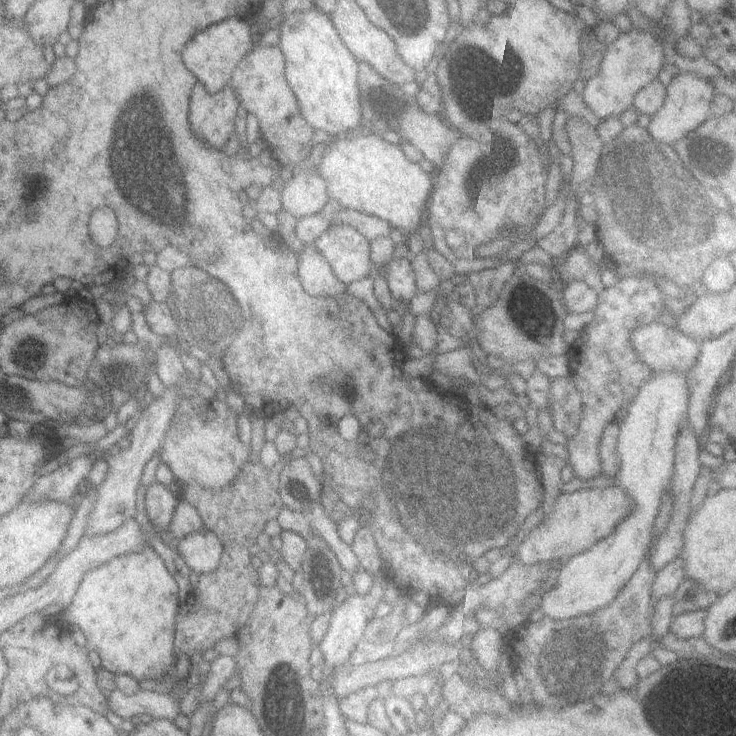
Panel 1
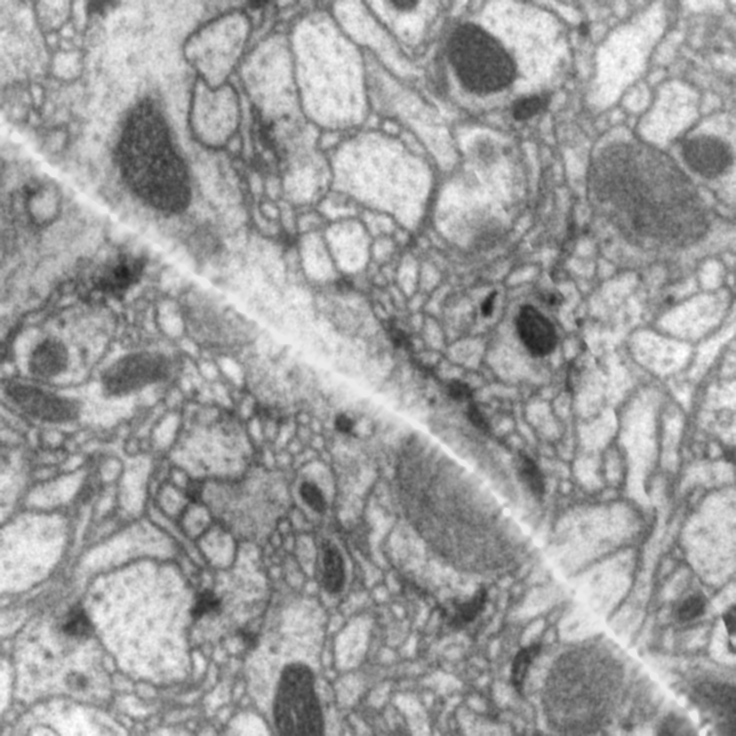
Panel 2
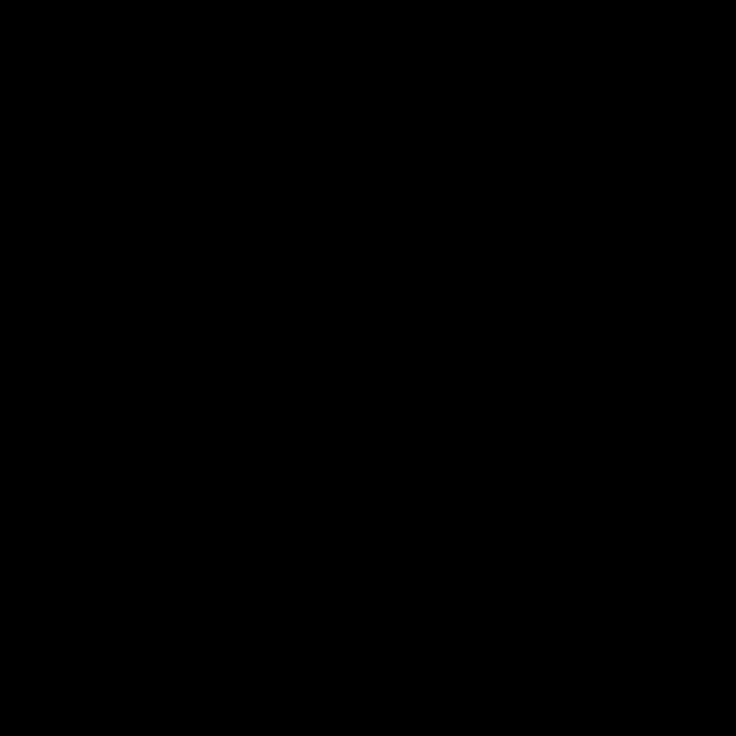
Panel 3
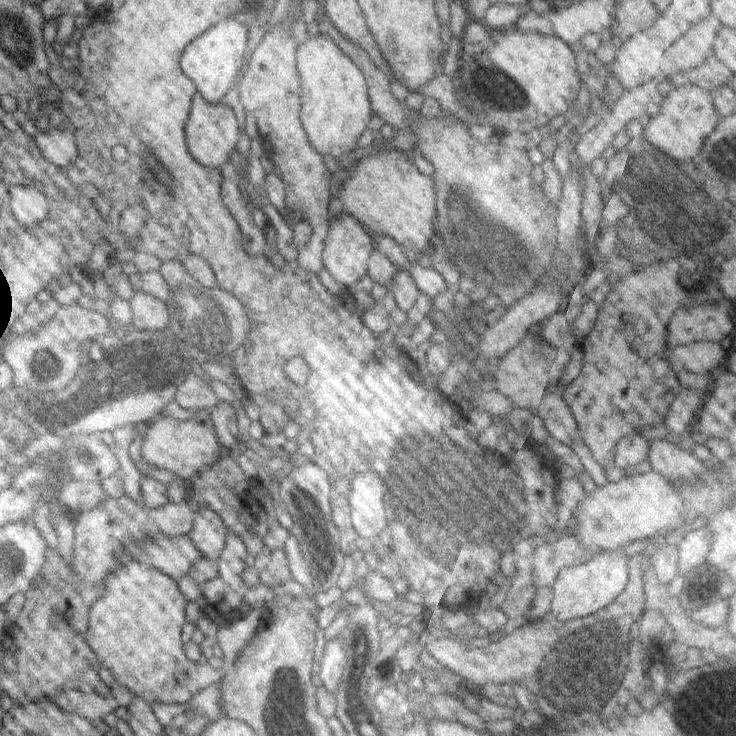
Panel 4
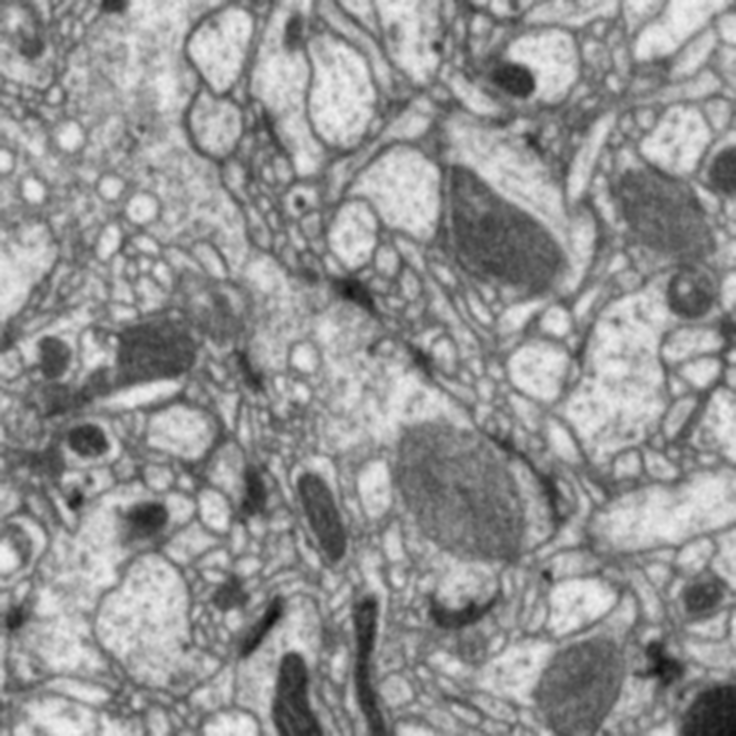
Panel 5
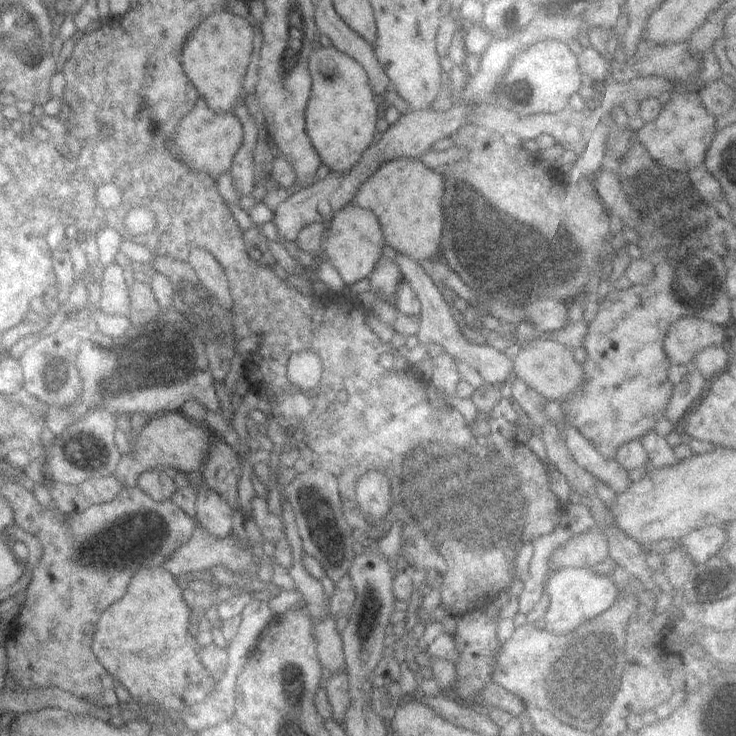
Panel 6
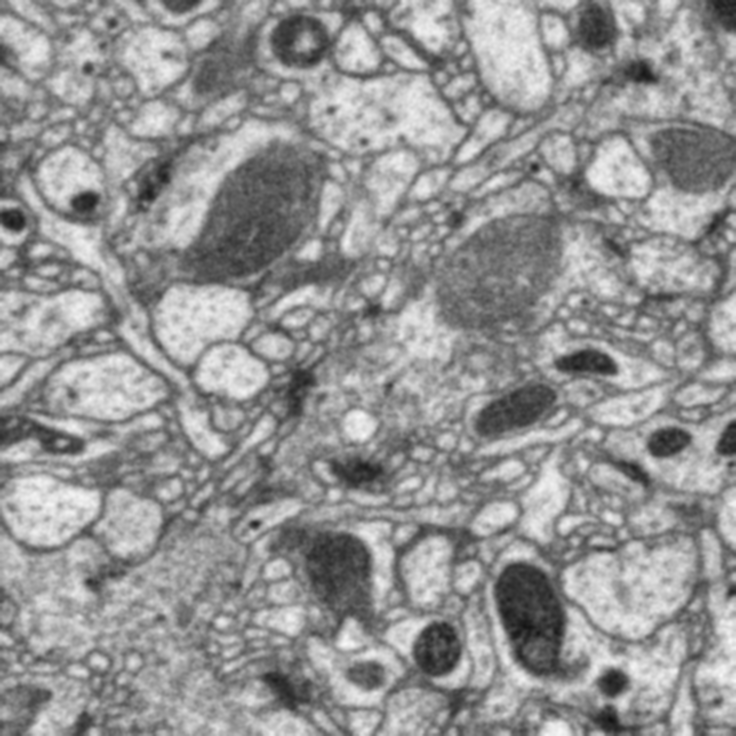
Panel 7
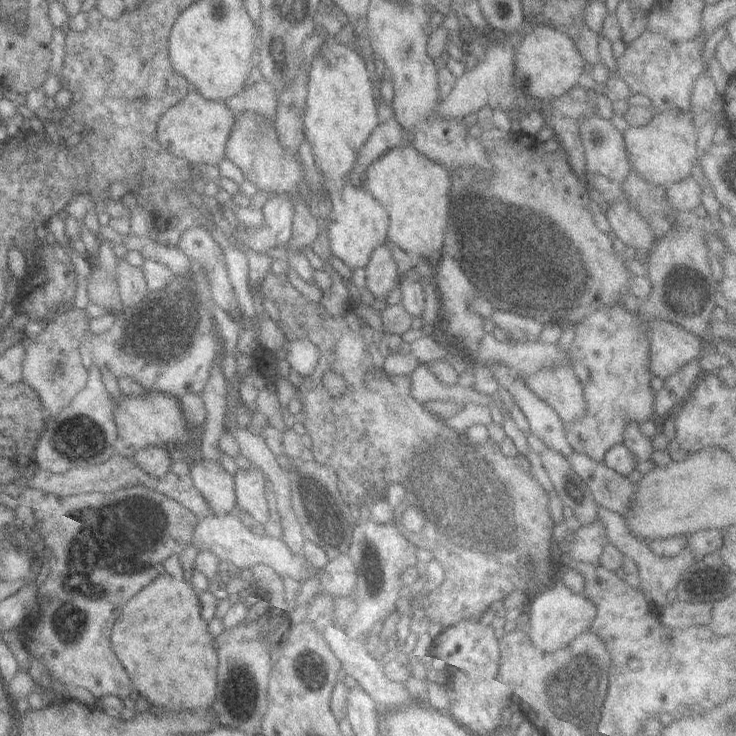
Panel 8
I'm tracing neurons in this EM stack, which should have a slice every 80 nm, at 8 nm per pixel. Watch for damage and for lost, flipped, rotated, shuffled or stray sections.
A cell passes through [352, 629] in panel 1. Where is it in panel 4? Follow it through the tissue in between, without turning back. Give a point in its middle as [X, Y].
[330, 673]

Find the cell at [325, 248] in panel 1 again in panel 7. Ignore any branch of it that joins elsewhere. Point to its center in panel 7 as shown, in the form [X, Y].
[229, 370]

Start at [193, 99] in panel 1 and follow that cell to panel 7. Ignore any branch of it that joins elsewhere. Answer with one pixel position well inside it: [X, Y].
[131, 529]

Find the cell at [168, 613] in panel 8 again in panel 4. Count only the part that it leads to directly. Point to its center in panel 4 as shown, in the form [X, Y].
[134, 630]

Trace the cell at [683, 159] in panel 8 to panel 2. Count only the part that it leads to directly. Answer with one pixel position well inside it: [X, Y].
[674, 107]

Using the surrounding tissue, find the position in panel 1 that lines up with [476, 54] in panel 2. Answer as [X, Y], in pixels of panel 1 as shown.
[484, 79]

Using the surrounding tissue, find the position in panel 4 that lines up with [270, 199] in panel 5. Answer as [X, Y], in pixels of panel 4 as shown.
[265, 213]

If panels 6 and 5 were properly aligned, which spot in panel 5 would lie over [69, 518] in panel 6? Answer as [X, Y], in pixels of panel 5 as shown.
[72, 507]

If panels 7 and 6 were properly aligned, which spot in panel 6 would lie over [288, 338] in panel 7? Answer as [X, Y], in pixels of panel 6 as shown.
[394, 299]

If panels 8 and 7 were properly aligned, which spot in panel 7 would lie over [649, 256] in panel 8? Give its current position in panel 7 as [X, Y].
[264, 76]

